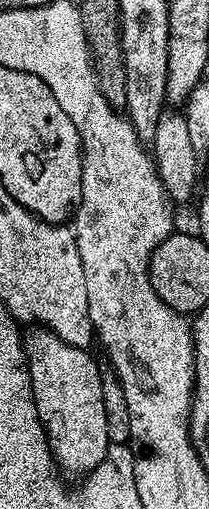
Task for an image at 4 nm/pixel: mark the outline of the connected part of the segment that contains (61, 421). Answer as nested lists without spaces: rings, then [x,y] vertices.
[[[34,326],[24,336],[30,385],[46,441],[59,469],[89,474],[106,459],[111,443],[104,414],[100,367],[87,349],[64,343],[48,328]]]

